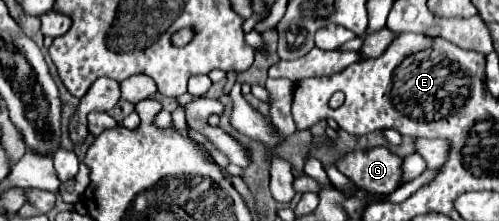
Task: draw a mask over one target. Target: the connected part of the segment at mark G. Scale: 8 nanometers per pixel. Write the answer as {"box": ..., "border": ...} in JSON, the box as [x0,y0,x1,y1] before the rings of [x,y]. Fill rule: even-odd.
{"box":[336,146,402,202],"border":[[[384,146],[352,150],[340,160],[336,168],[348,176],[358,188],[362,188],[370,202],[378,202],[390,196],[402,182],[402,158],[392,154]]]}

